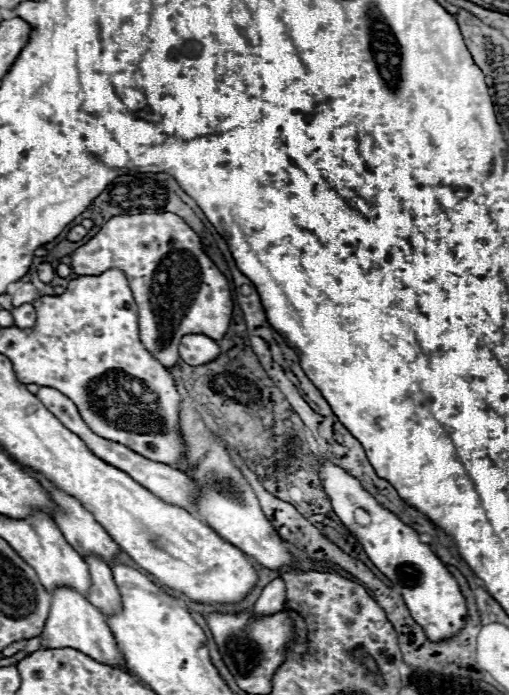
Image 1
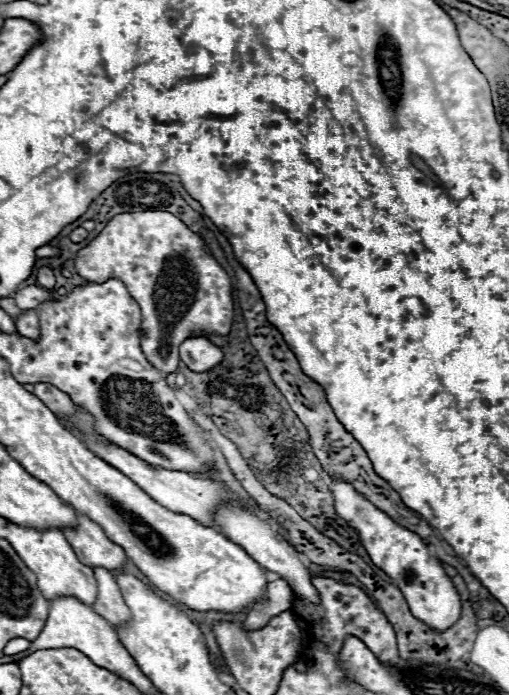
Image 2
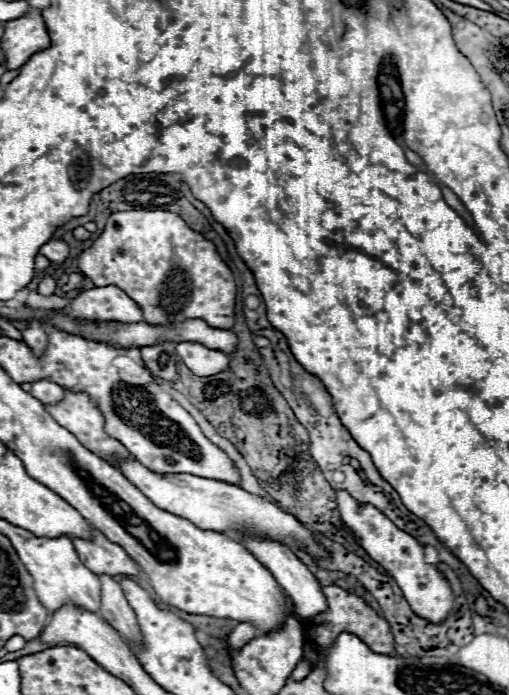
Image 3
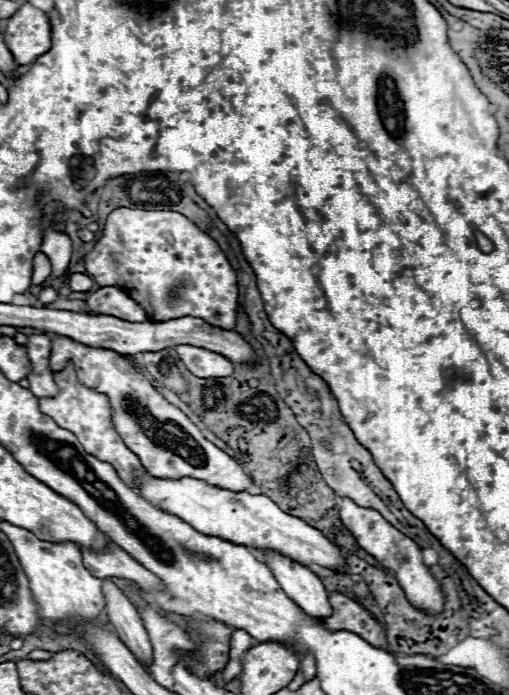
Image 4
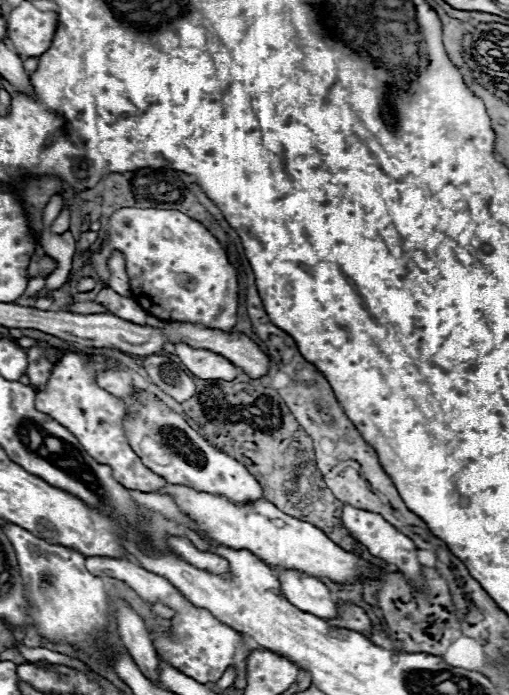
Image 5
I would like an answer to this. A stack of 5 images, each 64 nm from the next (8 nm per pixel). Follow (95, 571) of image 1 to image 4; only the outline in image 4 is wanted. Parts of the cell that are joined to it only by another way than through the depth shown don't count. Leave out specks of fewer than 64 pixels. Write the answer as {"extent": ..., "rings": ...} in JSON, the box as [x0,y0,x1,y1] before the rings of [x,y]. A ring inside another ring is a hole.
{"extent":[102,580,152,668],"rings":[[[104,580],[102,592],[106,598],[106,616],[116,628],[116,634],[138,658],[138,662],[144,668],[148,668],[152,656],[152,644],[148,640],[148,632],[142,624],[142,618],[138,616],[138,610],[110,580]]]}

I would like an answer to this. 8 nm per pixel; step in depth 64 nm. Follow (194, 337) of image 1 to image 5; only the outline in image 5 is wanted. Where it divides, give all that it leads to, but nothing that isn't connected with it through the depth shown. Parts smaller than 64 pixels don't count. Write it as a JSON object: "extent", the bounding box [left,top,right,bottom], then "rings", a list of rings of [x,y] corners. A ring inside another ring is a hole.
{"extent":[174,342,240,380],"rings":[[[176,342],[174,346],[182,364],[202,380],[234,380],[240,372],[240,368],[236,368],[230,360],[210,350],[192,348],[184,342]]]}

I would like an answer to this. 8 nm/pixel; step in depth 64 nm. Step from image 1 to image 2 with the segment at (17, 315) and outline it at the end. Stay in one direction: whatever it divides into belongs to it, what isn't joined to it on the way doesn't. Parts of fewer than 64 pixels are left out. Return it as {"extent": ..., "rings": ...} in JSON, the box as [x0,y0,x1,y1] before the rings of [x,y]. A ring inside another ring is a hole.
{"extent":[16,310,40,340],"rings":[[[24,310],[18,320],[16,320],[16,328],[22,336],[30,338],[30,340],[38,340],[40,336],[40,328],[38,328],[38,314],[36,310]]]}

